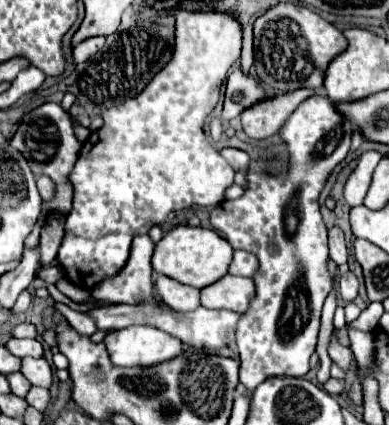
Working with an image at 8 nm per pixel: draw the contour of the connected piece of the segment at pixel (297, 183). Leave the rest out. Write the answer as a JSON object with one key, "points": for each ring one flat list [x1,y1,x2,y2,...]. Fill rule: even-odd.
{"points":[[315,95,303,101,279,131,289,153,287,176,263,175,247,171,247,191,233,201,221,201,211,211,211,225,221,233,233,249,243,249,259,259,259,269,251,277,255,283,255,297,249,309,237,323,237,349,239,349,239,379,253,391,269,377,303,377,309,371,309,357,315,351,319,335,321,307,333,289,333,277,327,269,327,227,319,211,319,195,333,173,333,169,347,157,353,129,335,113,327,97]]}

